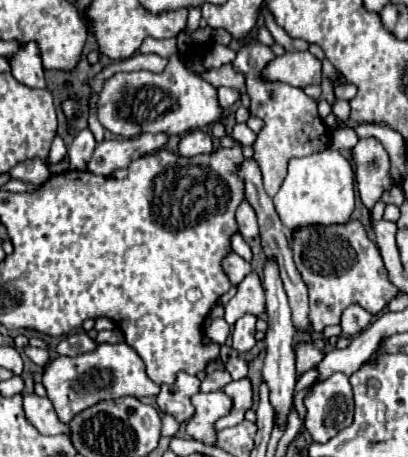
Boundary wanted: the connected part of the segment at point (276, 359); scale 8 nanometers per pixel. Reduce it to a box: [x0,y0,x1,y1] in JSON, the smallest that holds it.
[263,260,297,424]

